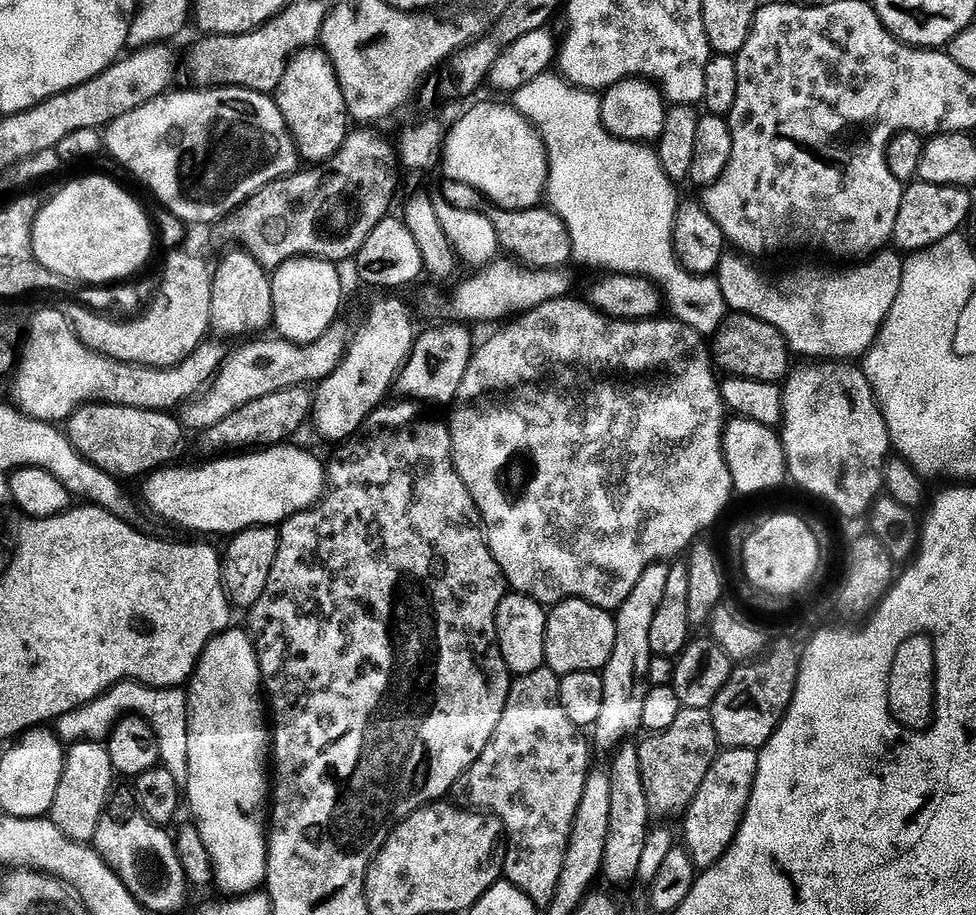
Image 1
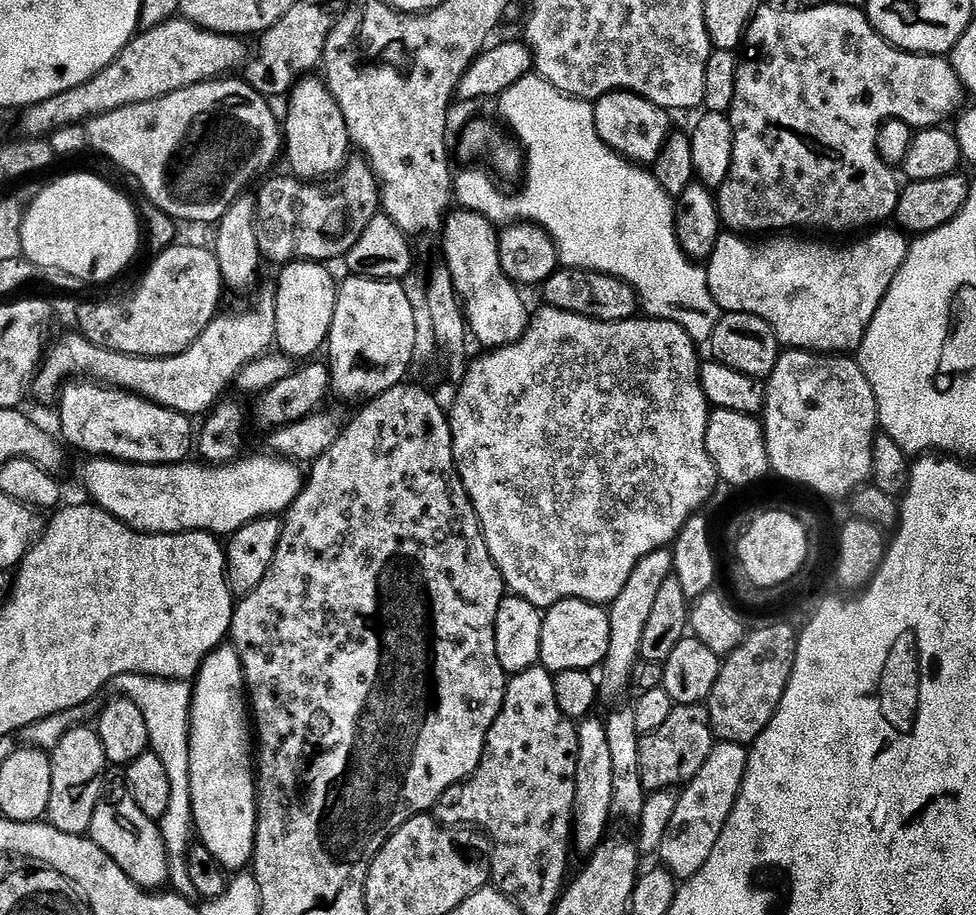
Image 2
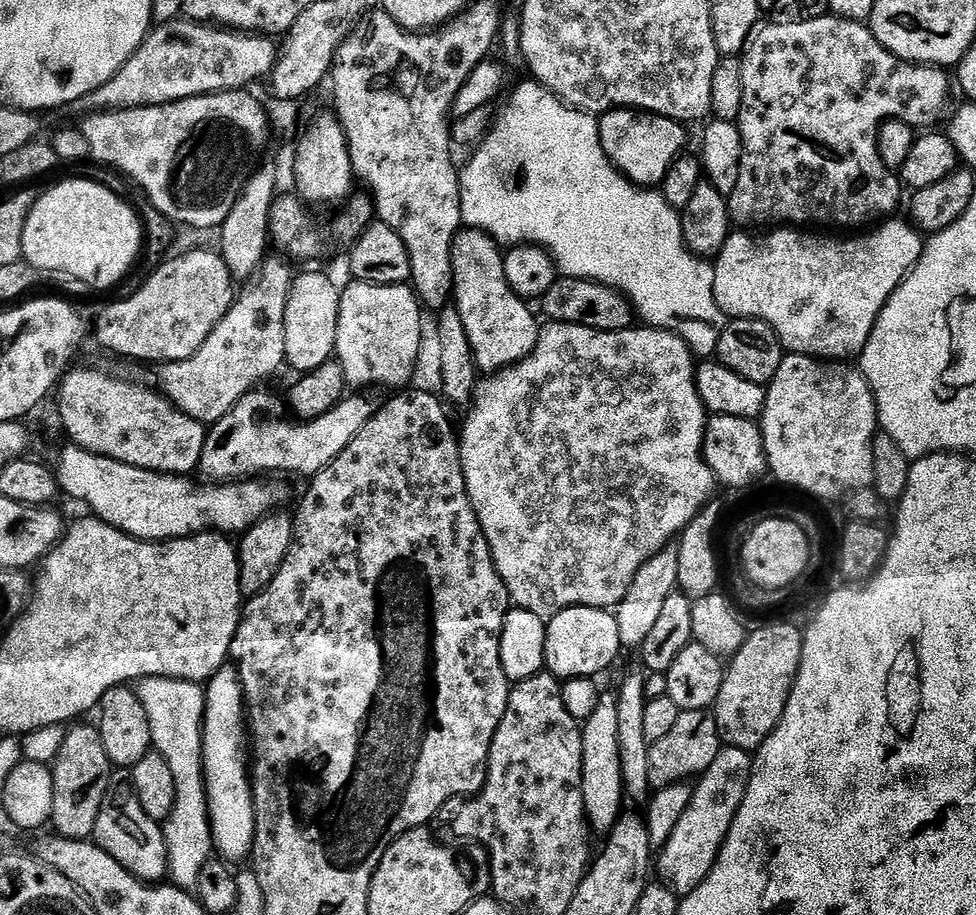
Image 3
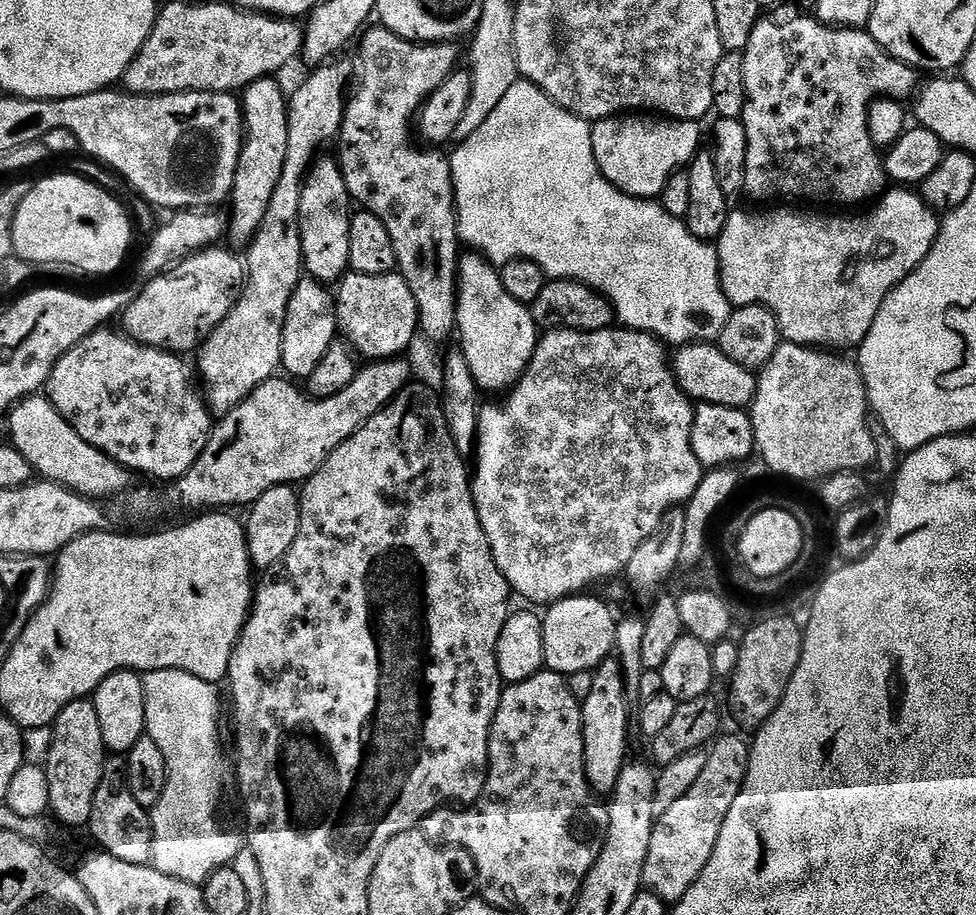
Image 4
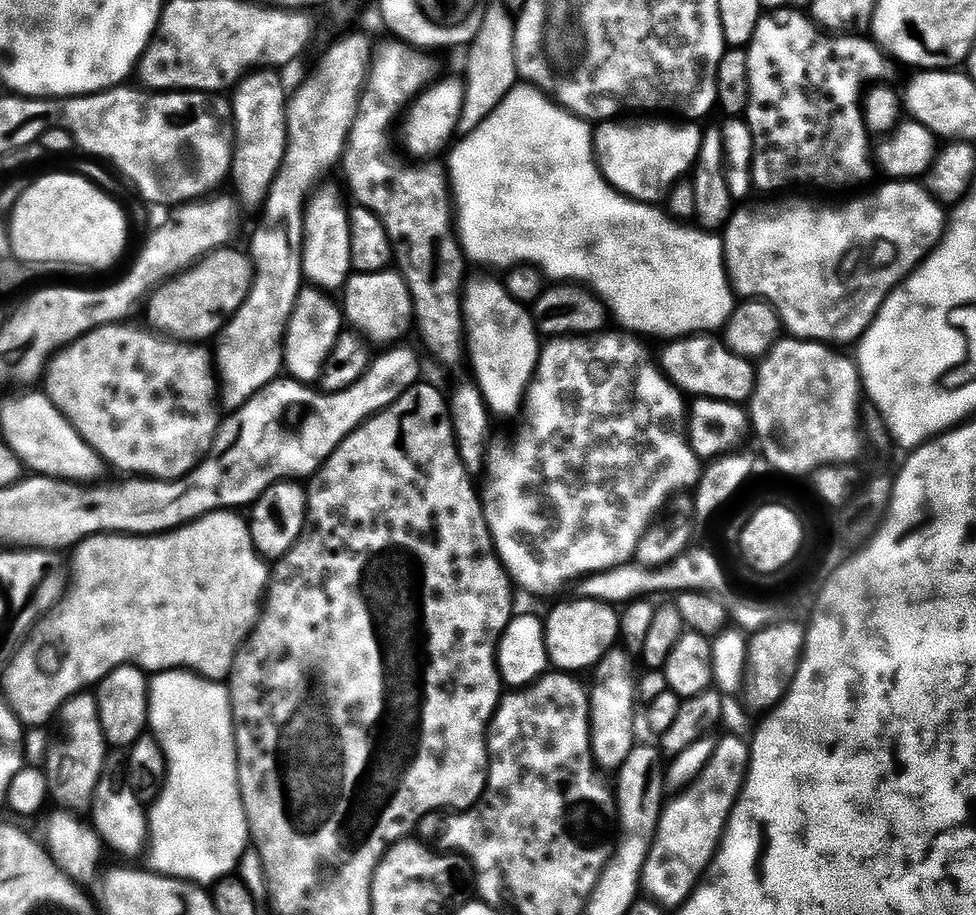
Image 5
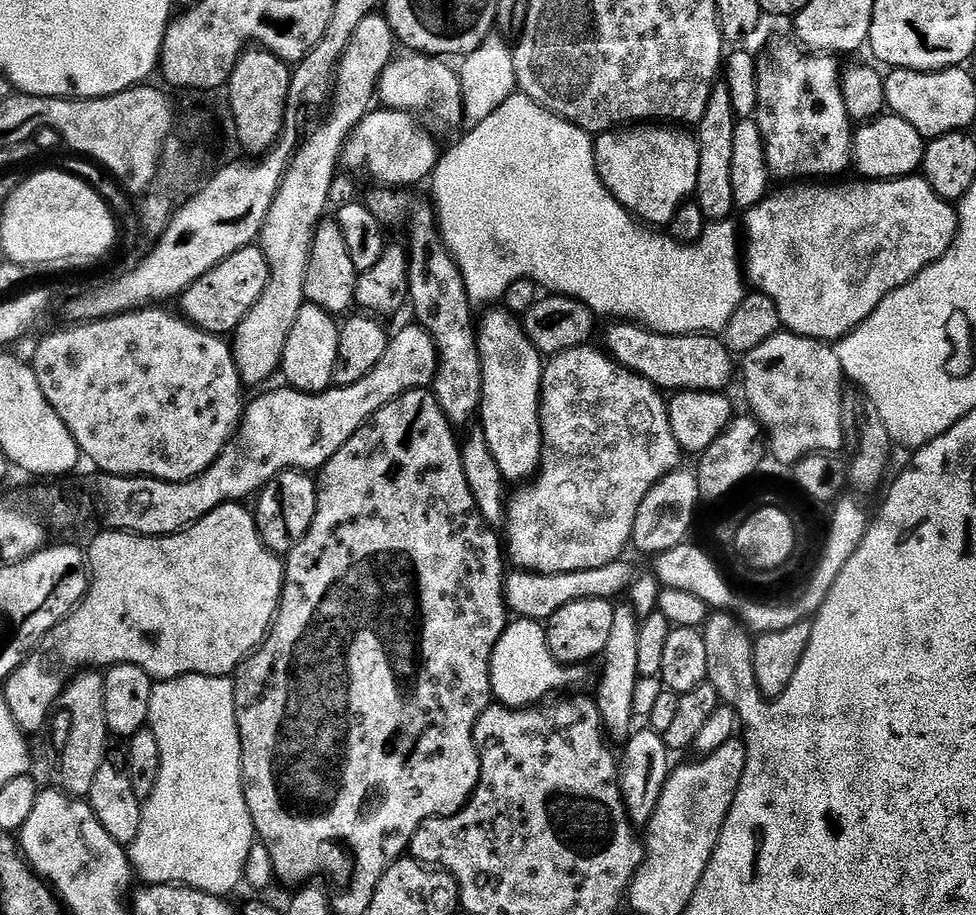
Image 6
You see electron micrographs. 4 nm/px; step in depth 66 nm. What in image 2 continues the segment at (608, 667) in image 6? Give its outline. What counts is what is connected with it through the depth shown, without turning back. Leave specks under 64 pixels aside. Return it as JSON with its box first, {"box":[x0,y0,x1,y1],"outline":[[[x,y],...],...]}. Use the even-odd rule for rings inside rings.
{"box":[574,714,614,854],"outline":[[[592,714],[579,721],[578,766],[576,767],[576,789],[574,790],[574,825],[575,851],[590,854],[609,835],[608,820],[613,819],[612,799],[614,798],[614,769],[610,759],[609,739],[606,738],[605,721]]]}

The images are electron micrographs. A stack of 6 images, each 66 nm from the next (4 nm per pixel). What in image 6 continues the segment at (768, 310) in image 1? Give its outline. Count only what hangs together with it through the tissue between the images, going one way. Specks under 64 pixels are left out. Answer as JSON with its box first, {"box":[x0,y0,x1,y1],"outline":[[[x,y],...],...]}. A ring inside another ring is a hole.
{"box":[742,175,958,342],"outline":[[[919,175],[905,176],[903,180],[878,180],[875,182],[859,182],[860,184],[840,184],[844,182],[792,182],[781,192],[773,191],[764,197],[761,204],[756,204],[743,213],[742,236],[746,241],[746,255],[742,264],[746,269],[746,280],[752,284],[757,293],[769,296],[778,306],[780,323],[789,332],[795,332],[797,336],[808,336],[812,340],[821,342],[843,341],[862,322],[878,310],[878,306],[894,290],[906,286],[922,270],[926,270],[934,262],[938,262],[950,250],[950,246],[956,240],[958,231],[958,212],[949,201],[942,199]]]}

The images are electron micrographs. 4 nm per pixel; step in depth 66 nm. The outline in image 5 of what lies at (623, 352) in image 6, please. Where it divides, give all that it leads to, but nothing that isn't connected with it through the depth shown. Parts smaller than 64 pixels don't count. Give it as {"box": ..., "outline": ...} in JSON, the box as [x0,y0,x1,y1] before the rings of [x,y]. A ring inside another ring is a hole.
{"box":[658,334,756,405],"outline":[[[697,334],[687,338],[676,338],[658,360],[664,375],[692,398],[724,400],[728,404],[743,405],[751,401],[756,388],[756,368],[753,361],[734,354],[724,345],[723,339],[712,334]]]}

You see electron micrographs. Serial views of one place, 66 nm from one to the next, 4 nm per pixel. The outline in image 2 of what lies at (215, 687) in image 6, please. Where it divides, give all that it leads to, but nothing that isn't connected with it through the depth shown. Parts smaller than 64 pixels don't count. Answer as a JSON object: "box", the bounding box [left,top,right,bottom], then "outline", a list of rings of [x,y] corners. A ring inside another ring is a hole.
{"box":[110,672,194,885],"outline":[[[128,672],[125,676],[116,676],[110,681],[111,687],[121,696],[129,696],[142,710],[146,718],[146,730],[151,751],[166,766],[172,783],[172,808],[158,821],[160,833],[164,836],[164,845],[170,861],[170,880],[174,885],[184,884],[188,879],[188,861],[190,845],[194,840],[194,821],[192,819],[192,795],[190,794],[190,762],[188,761],[188,735],[192,725],[191,683],[182,680],[161,680],[158,676],[139,676],[137,672]]]}

